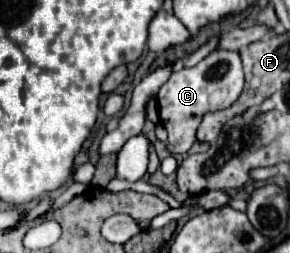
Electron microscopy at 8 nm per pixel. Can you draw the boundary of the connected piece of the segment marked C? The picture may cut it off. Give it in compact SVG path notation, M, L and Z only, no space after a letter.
M215 51L191 69L181 69L169 77L169 81L157 93L157 109L161 125L167 129L167 149L171 155L187 153L197 141L195 133L207 113L231 107L243 91L243 69L239 53Z

